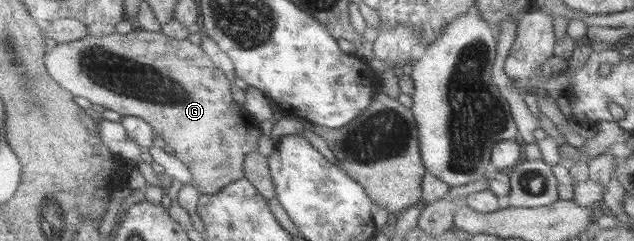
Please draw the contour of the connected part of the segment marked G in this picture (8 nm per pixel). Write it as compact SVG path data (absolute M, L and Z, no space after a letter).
M145 30L128 35L115 33L103 38L91 35L49 50L46 62L54 78L75 96L118 112L122 117L141 117L151 123L165 144L174 150L175 156L193 170L192 184L202 195L219 193L230 183L245 178L247 155L259 151L263 135L261 120L252 115L245 104L237 103L230 75L215 63L205 48L189 39L174 39L163 31L151 33Z

